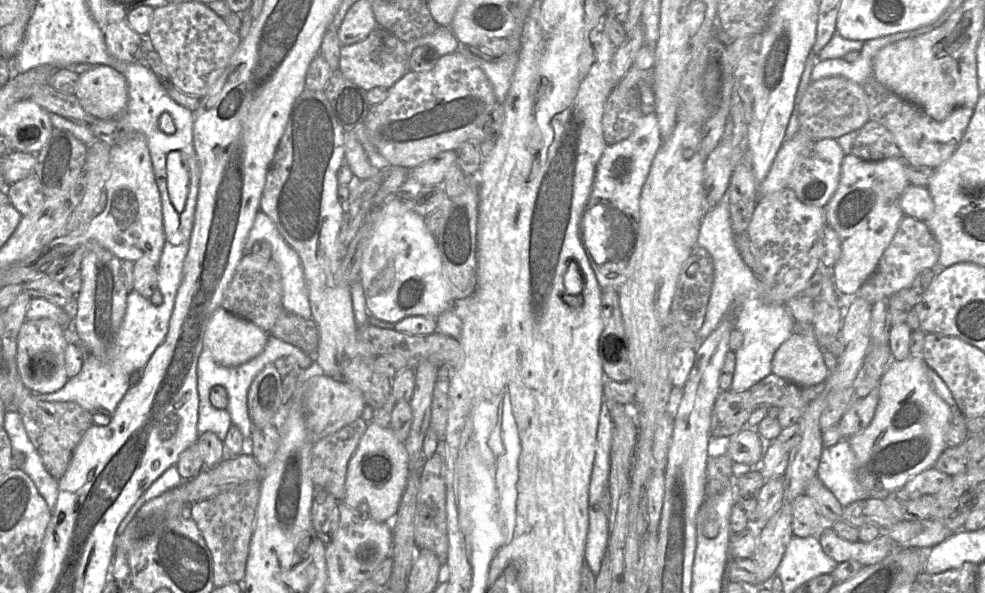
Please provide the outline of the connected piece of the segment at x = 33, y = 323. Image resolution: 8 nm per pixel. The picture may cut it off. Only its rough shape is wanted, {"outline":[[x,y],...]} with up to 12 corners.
{"outline":[[48,318],[27,319],[17,368],[33,393],[53,393],[69,377],[68,342]]}

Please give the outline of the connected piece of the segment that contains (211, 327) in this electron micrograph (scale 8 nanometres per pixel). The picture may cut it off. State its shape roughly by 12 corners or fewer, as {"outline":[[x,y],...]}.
{"outline":[[220,307],[203,349],[234,367],[258,356],[269,335]]}

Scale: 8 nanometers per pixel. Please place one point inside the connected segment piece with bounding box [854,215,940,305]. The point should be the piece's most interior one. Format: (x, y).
(914, 250)

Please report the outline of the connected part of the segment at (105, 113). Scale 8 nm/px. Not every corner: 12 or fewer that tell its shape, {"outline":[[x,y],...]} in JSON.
{"outline":[[106,65],[79,76],[90,115],[115,120],[128,103],[123,74]]}

